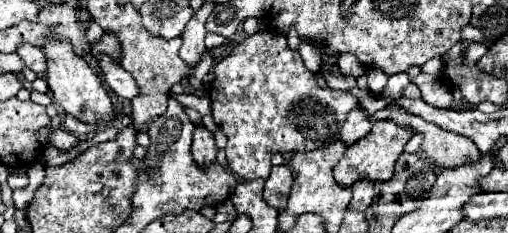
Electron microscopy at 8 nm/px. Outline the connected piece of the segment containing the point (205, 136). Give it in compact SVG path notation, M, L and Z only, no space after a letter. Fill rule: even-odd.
M197 126L193 134L193 158L199 166L209 166L215 162L217 156L217 144L213 138L213 132L209 132L205 126Z

